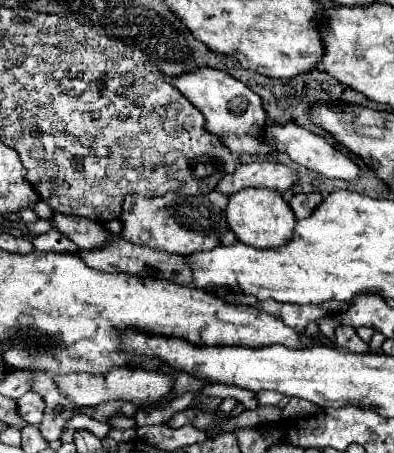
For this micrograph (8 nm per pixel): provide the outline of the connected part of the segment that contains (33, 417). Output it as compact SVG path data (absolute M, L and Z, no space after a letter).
M27 392L23 394L19 400L17 400L17 414L27 422L27 424L41 424L41 418L43 418L43 398L41 396L35 396L33 392Z

